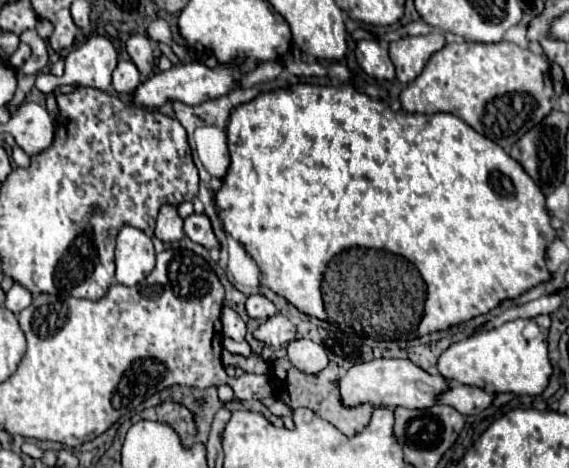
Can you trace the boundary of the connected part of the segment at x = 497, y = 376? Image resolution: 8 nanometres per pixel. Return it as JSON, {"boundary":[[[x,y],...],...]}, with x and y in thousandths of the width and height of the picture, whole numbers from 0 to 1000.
{"boundary":[[[940,675],[937,688],[947,697],[947,718],[937,726],[919,722],[919,684],[898,684],[863,705],[842,705],[831,718],[793,735],[772,765],[772,795],[814,821],[842,825],[856,838],[902,838],[902,842],[951,842],[972,799],[972,782],[961,756],[961,709],[968,697],[965,675]]]}

